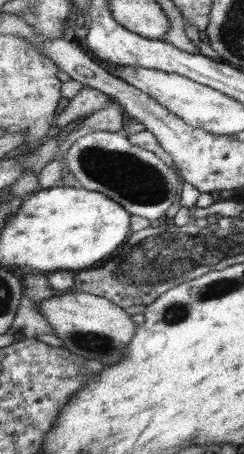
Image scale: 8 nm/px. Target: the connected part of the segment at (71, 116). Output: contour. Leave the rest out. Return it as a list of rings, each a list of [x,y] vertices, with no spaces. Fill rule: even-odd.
[[[83,88],[77,96],[73,96],[67,106],[61,110],[61,114],[57,116],[57,122],[55,126],[57,128],[65,128],[67,124],[71,124],[73,120],[81,118],[81,116],[89,116],[93,112],[99,112],[101,108],[105,108],[109,104],[109,96],[107,94],[101,94],[93,88]]]

